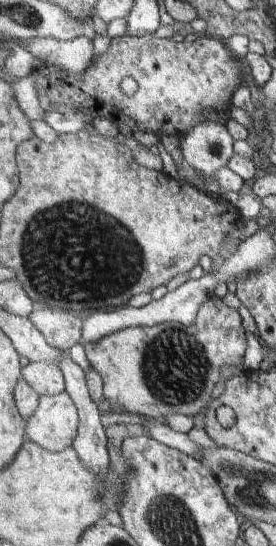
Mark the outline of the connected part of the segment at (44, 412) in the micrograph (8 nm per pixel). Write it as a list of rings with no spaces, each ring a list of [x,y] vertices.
[[[64,392],[60,395],[41,396],[38,411],[25,423],[27,439],[48,451],[60,453],[73,447],[80,418],[77,405]]]

